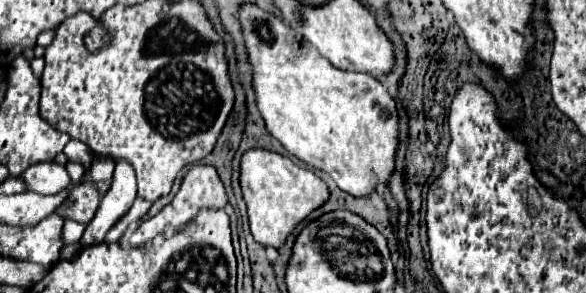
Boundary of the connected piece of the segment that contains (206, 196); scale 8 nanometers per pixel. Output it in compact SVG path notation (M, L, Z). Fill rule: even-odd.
M194 165L194 167L186 173L186 177L184 177L184 181L182 181L182 185L180 185L180 191L176 193L174 201L163 208L158 214L163 216L163 211L166 208L170 209L172 215L176 215L176 217L170 217L170 219L168 219L168 221L170 221L168 225L172 225L175 229L181 230L186 223L192 221L192 217L198 213L198 209L202 209L202 207L218 207L218 209L220 209L220 207L224 207L226 203L228 203L228 197L226 197L224 185L222 185L218 173L216 173L216 169L210 167L210 165Z

